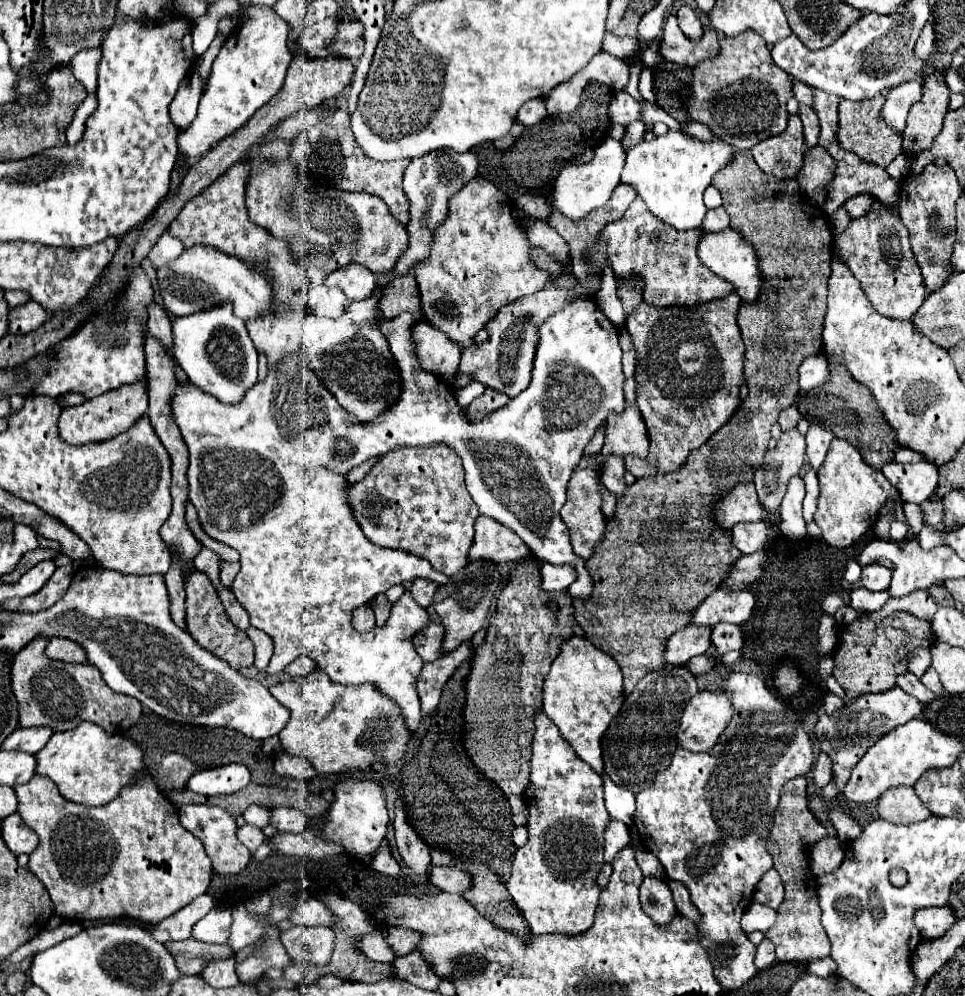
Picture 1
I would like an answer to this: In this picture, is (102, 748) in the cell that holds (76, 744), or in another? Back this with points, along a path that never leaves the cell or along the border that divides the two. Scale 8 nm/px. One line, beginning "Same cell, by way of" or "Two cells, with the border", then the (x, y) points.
Same cell, by way of (83, 740)

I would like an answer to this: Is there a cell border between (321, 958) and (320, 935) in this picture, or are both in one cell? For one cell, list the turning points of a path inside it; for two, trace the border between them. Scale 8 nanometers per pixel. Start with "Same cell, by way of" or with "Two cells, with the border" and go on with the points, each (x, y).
Same cell, by way of (325, 948)

